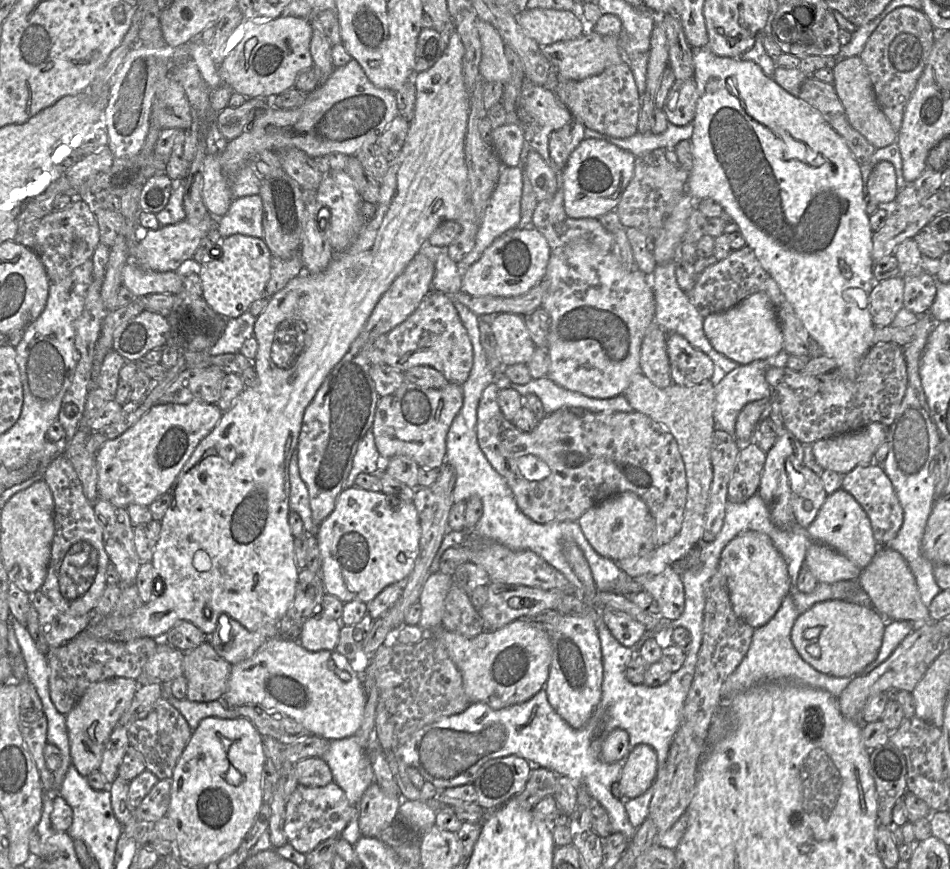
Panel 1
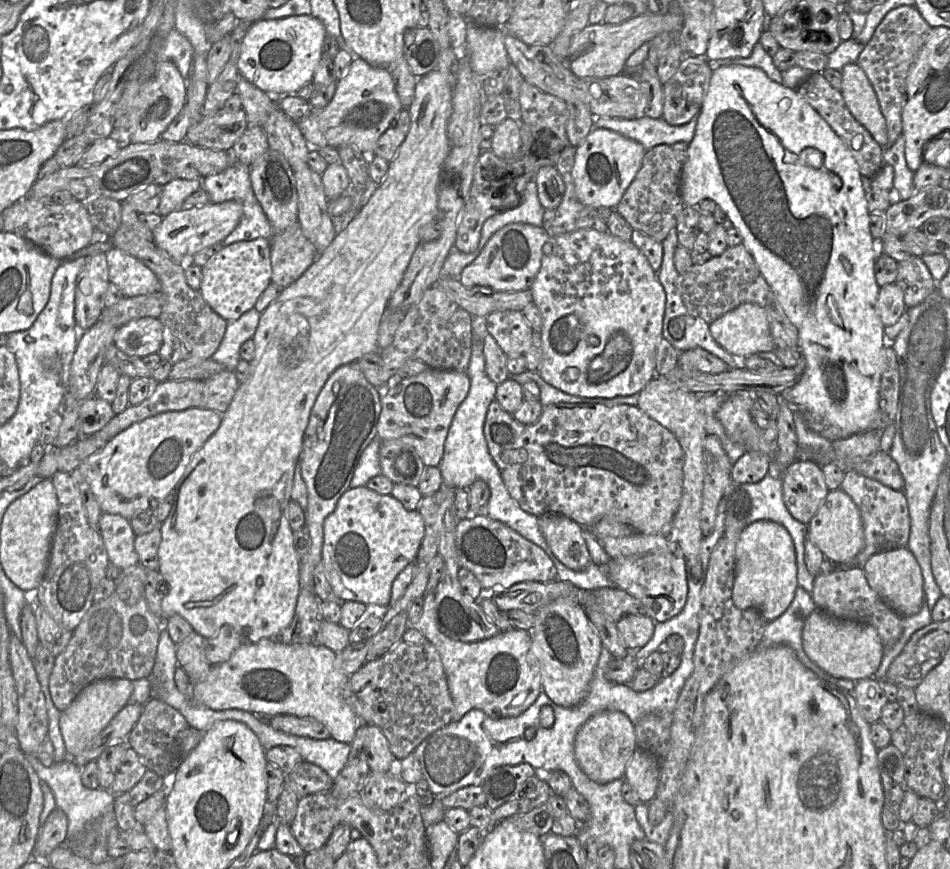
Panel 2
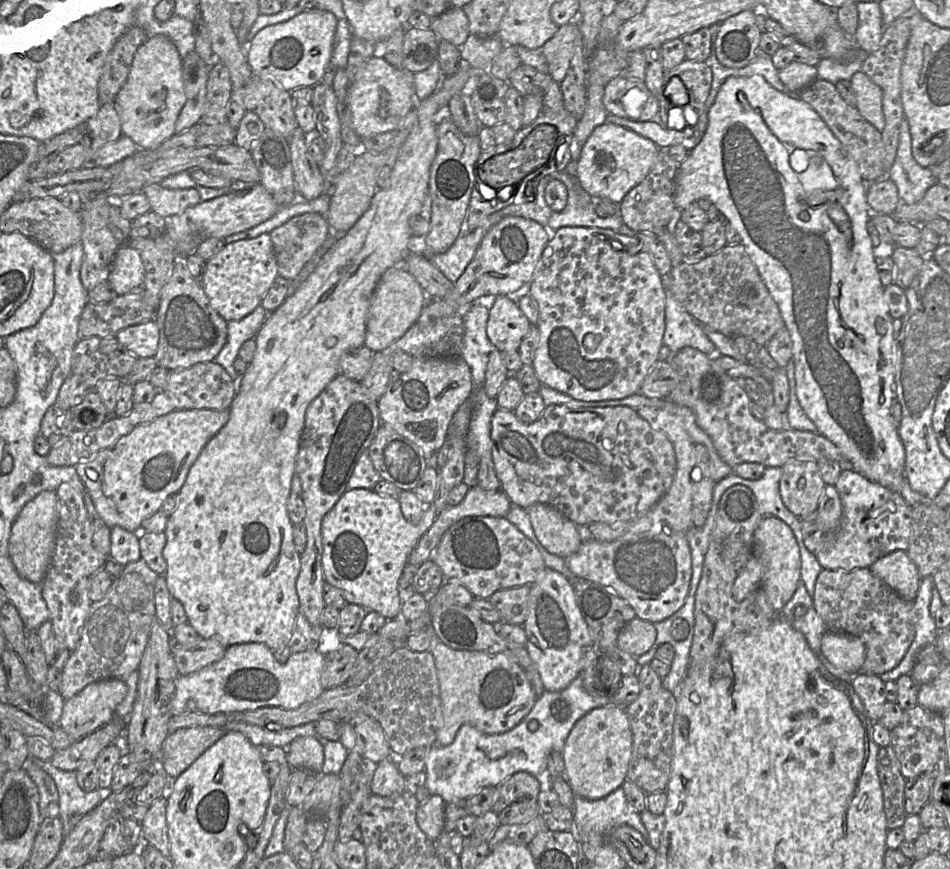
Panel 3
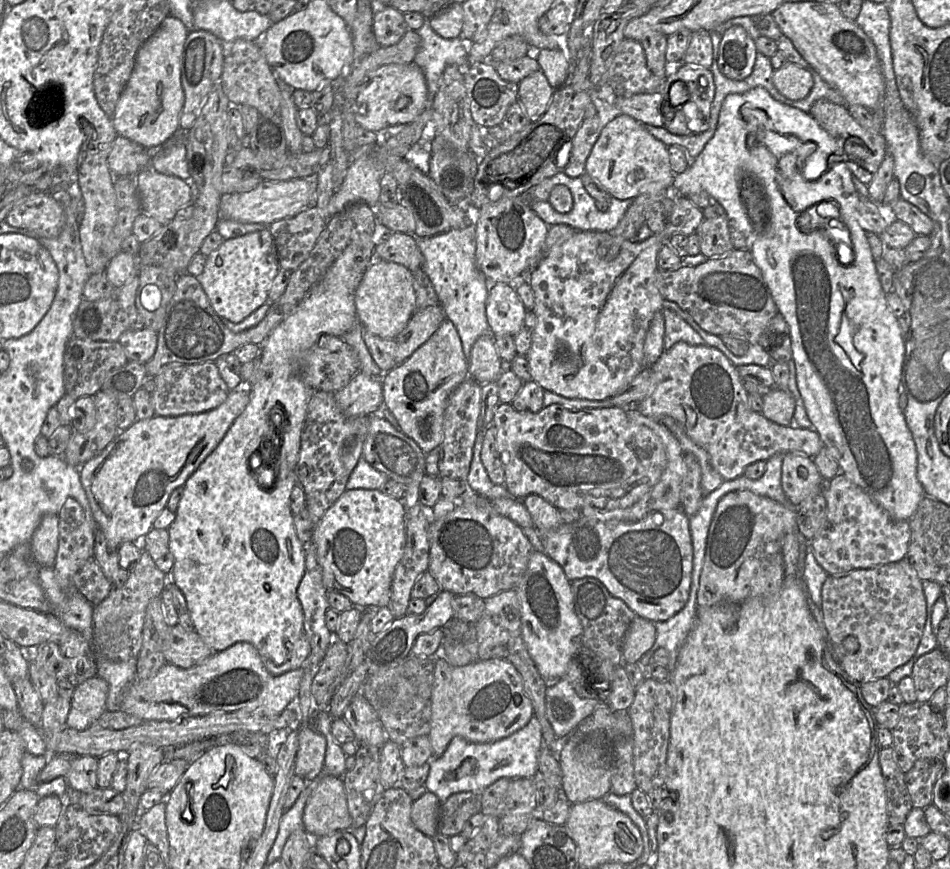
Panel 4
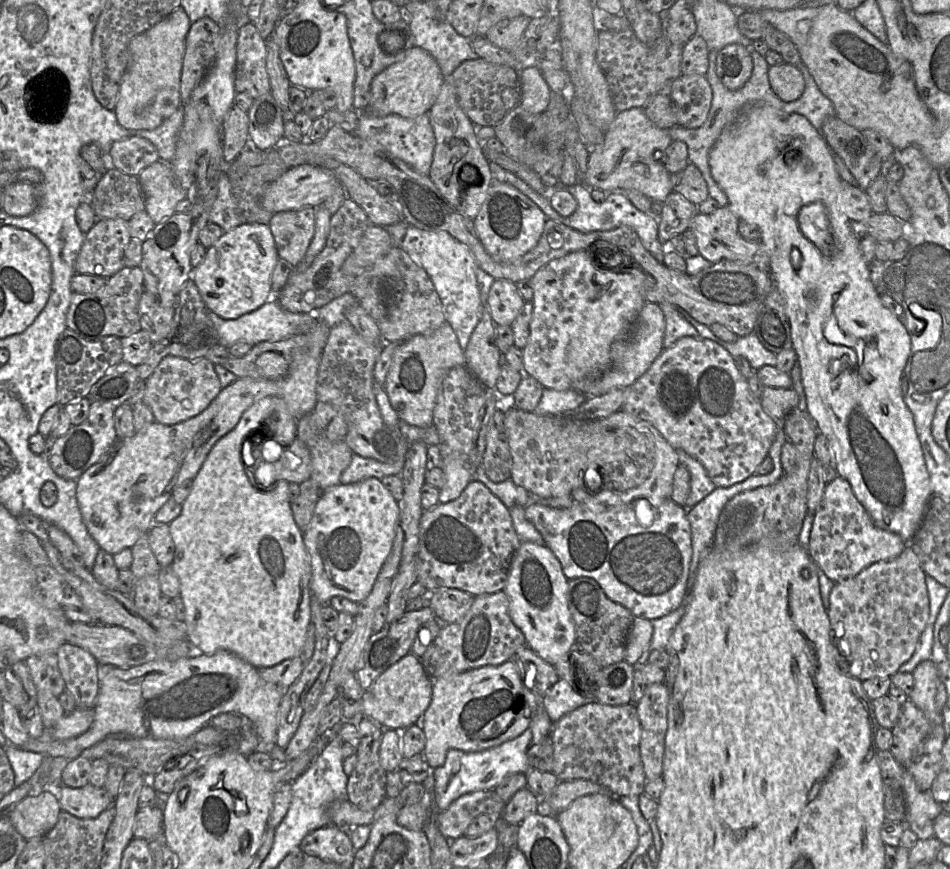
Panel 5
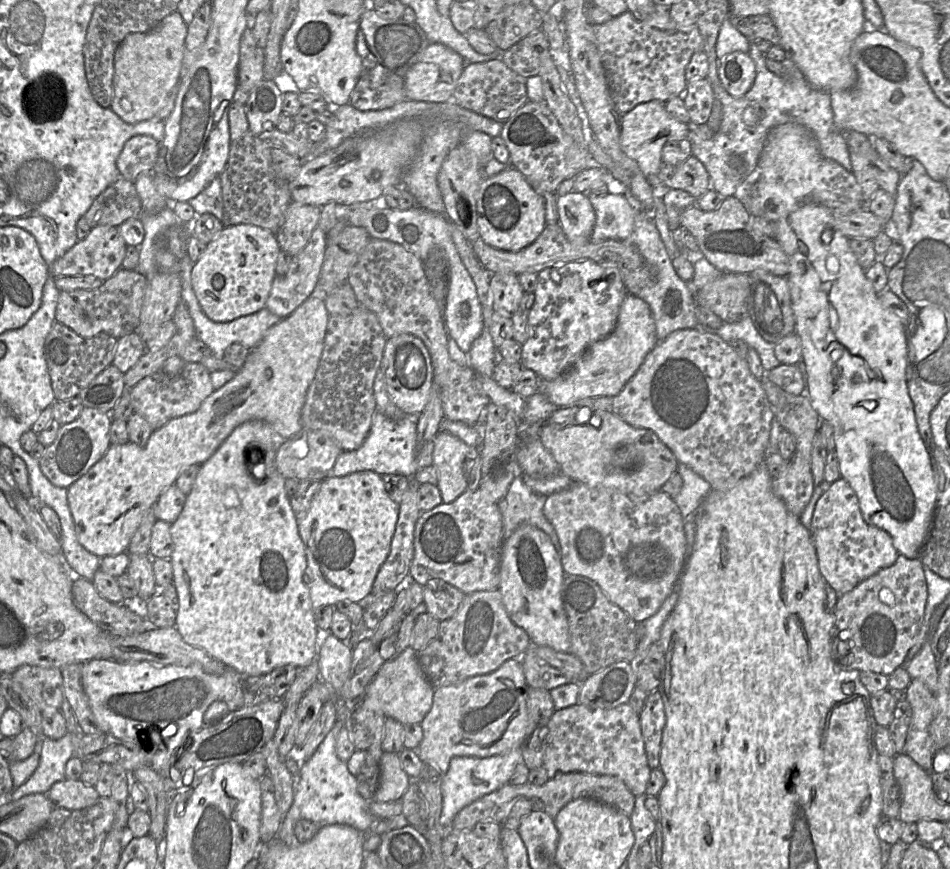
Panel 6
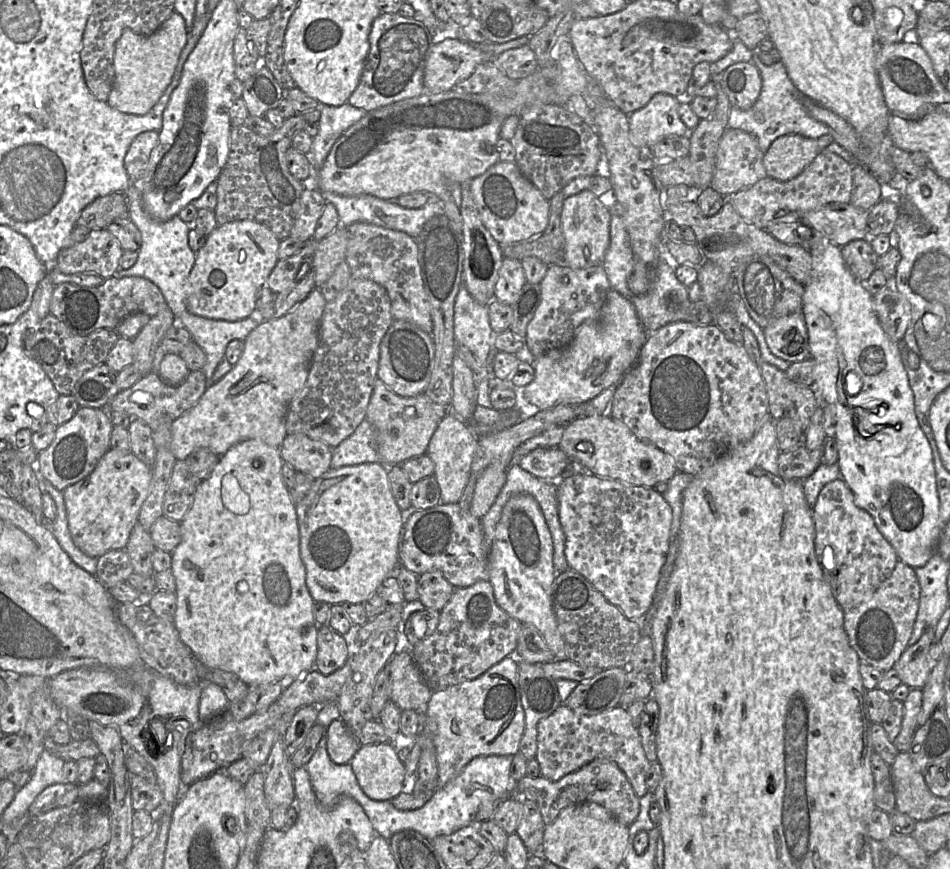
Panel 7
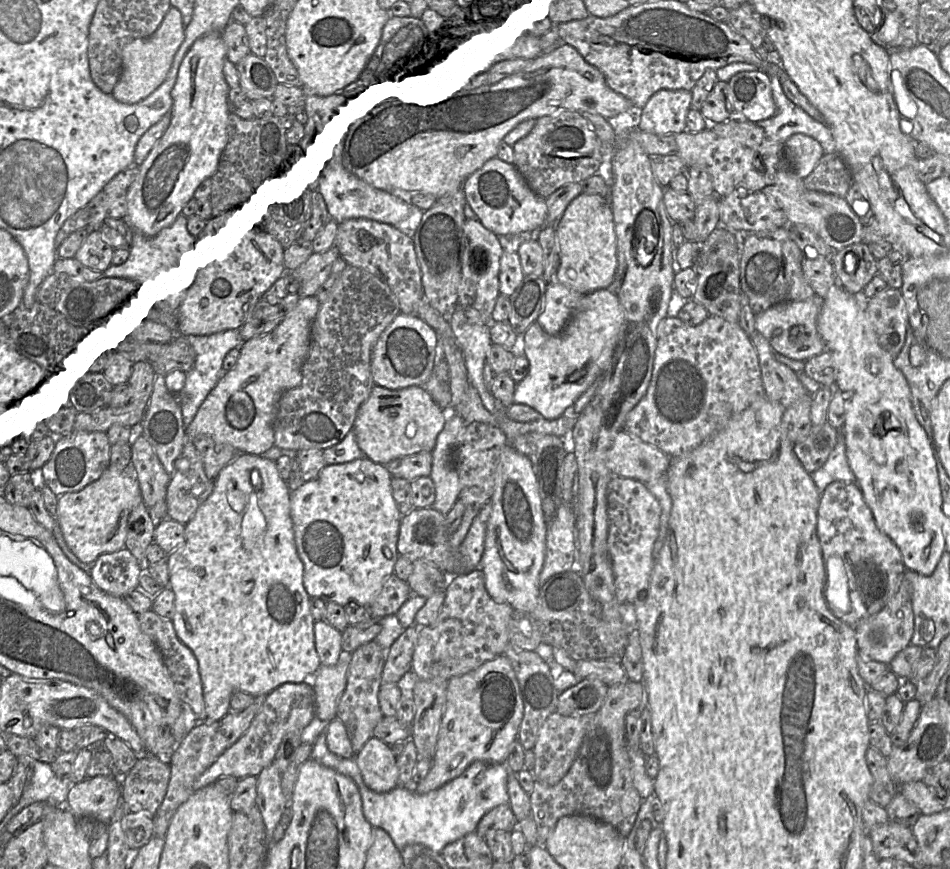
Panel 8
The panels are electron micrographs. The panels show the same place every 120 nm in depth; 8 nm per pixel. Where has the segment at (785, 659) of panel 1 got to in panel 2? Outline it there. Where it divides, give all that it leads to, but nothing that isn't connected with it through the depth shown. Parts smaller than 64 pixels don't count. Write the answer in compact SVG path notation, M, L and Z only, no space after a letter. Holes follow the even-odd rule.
M798 586L793 601L787 610L781 616L767 624L758 648L768 648L776 645L789 646L794 650L803 665L820 678L849 692L853 692L856 682L830 676L811 661L804 651L802 642L804 622L816 609L818 608L814 603L812 595Z

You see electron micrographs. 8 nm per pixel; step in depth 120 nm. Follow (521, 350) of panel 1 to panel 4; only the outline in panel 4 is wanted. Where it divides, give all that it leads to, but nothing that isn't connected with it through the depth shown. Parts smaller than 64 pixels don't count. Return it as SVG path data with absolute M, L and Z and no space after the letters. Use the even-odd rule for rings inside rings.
M497 282L489 290L486 315L493 336L518 334L526 311L514 284Z

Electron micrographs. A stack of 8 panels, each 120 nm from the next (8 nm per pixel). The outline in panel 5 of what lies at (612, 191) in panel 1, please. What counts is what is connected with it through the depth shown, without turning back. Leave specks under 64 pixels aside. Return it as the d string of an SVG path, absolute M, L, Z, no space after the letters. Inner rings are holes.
M644 108L618 112L605 131L602 144L590 148L585 185L605 192L618 188L637 190L653 201L664 203L673 192L673 175L666 169L662 153L672 142L668 129L657 127L647 117Z

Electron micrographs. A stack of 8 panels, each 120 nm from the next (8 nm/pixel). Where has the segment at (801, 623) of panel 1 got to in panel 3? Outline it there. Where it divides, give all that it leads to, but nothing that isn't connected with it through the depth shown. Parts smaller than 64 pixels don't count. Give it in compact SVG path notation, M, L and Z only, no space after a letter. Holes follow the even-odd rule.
M829 630L822 637L821 651L833 666L852 675L860 673L866 657L865 645L859 637Z

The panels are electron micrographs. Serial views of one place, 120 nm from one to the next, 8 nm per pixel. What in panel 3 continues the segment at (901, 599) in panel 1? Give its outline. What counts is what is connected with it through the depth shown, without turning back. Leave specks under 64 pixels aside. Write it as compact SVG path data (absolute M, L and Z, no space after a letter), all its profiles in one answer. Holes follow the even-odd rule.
M906 551L891 552L875 561L869 569L901 598L916 599L922 577Z

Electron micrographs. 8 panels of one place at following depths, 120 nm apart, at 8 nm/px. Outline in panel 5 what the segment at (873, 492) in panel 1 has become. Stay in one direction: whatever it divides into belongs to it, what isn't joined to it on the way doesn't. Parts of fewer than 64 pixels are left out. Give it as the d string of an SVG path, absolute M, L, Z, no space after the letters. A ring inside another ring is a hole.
M838 476L826 485L822 501L814 514L808 552L834 583L857 575L876 562L898 557L906 546L907 543L898 534L874 524L845 478Z

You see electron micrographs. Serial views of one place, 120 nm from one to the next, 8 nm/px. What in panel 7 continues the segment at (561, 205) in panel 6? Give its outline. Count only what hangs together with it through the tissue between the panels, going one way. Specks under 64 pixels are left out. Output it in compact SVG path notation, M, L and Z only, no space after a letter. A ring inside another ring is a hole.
M589 190L564 199L561 226L564 236L564 264L575 269L603 265L605 253L610 245L611 211L606 196L597 197Z

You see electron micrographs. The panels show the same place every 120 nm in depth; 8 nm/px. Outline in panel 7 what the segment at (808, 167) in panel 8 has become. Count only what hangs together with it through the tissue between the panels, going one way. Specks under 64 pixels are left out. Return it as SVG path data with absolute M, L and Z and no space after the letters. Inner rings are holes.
M831 133L818 139L806 138L797 134L788 134L777 138L764 153L763 163L769 177L787 181L797 177L828 145L834 142Z

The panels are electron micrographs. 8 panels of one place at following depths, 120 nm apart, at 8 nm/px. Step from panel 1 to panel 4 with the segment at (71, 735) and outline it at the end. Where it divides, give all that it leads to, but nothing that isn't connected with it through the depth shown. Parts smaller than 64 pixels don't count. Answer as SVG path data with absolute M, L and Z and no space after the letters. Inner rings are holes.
M97 675L75 686L66 726L83 730L94 723L106 710L107 693L106 681Z

